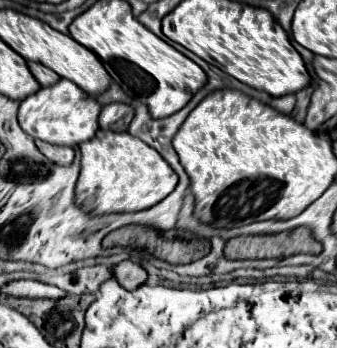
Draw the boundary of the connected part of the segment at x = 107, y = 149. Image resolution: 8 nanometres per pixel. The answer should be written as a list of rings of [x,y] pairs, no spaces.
[[[97,130],[97,134],[79,148],[83,158],[75,204],[87,214],[103,216],[113,212],[139,212],[161,202],[177,186],[177,174],[161,154],[129,132]]]

